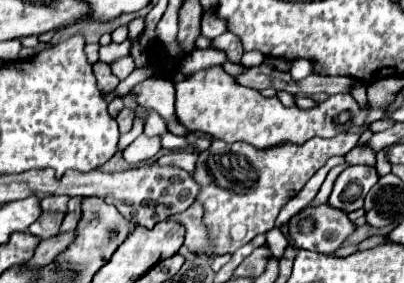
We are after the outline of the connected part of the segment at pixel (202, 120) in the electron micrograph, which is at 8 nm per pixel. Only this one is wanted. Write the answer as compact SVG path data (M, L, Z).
M220 65L218 67L210 67L210 69L204 69L204 71L198 71L194 75L190 75L188 79L180 81L174 85L176 87L176 117L178 121L190 129L192 133L196 131L202 131L202 133L210 133L214 135L216 139L222 139L222 141L246 141L254 147L274 147L274 145L280 145L280 143L304 143L306 139L318 135L318 137L334 137L342 131L348 131L348 129L356 129L356 127L362 127L372 111L372 107L366 103L366 107L360 107L358 101L350 95L350 93L338 93L338 95L332 95L328 97L326 101L318 103L314 109L310 111L302 111L298 107L284 107L278 97L264 97L260 91L256 89L248 89L244 85L236 85L236 79L232 75L228 75Z

